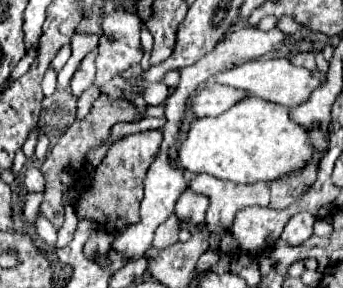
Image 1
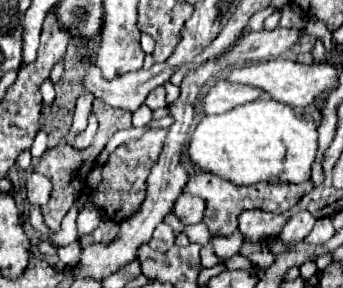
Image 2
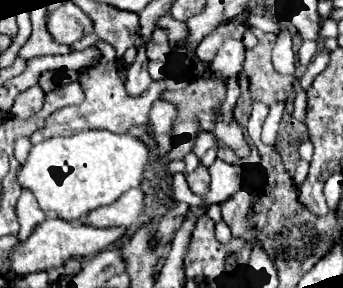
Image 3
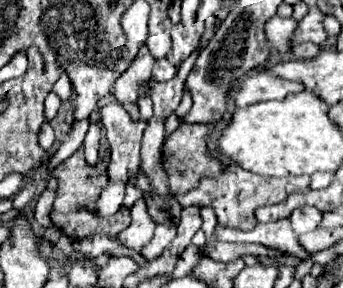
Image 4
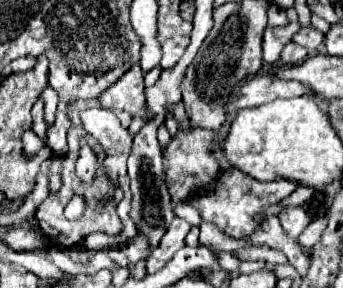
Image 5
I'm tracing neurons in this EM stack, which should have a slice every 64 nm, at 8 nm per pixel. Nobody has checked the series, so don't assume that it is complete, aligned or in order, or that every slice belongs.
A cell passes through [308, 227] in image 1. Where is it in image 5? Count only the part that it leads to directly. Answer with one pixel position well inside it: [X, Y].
[295, 221]

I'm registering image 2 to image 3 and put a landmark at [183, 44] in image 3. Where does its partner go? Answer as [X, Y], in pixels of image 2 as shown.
[132, 237]

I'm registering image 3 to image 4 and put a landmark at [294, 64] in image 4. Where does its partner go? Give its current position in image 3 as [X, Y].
[85, 249]

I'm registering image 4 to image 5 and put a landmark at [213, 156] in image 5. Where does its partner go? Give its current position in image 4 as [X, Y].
[223, 152]

